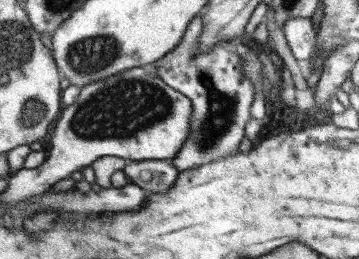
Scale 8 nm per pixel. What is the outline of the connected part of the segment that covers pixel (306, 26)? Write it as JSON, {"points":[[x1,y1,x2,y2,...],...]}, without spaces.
{"points":[[290,17,283,32,296,60,308,61,314,57,317,48,317,31,312,25,311,18]]}

